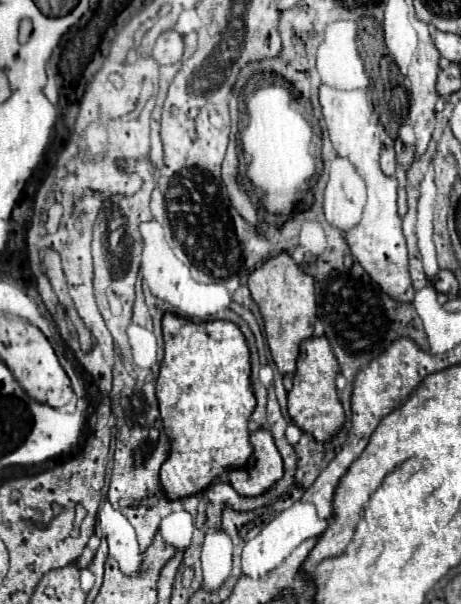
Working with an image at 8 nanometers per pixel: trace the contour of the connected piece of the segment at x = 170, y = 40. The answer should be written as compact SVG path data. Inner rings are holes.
M167 30L157 38L153 56L155 56L155 60L159 64L175 64L175 62L181 60L183 50L185 50L183 36L179 32L175 32L175 30Z

